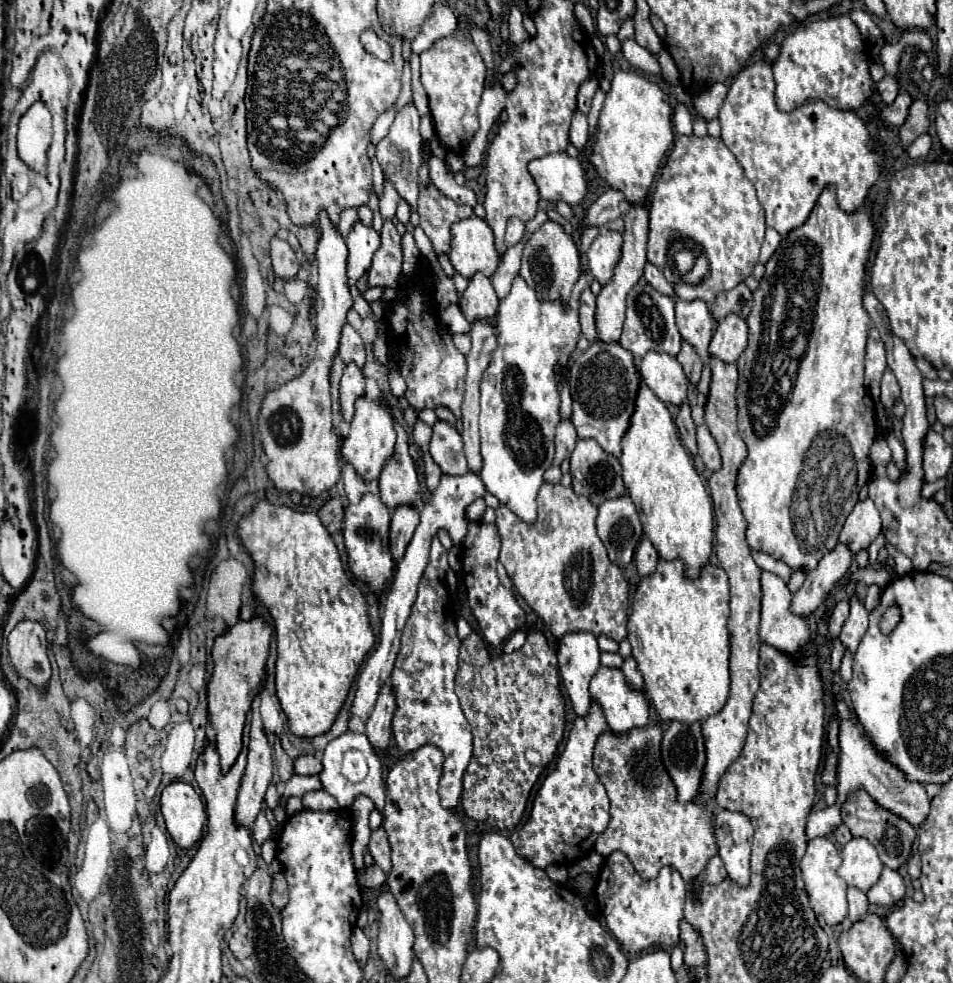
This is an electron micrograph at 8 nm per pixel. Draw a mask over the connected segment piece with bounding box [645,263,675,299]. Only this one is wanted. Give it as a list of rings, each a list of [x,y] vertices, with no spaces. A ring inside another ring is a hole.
[[[651,263],[645,265],[645,279],[647,279],[647,283],[651,283],[659,293],[663,293],[663,295],[675,299],[675,291],[673,291],[673,287],[667,283],[667,279],[663,277],[663,273],[661,273],[655,265],[651,265]]]

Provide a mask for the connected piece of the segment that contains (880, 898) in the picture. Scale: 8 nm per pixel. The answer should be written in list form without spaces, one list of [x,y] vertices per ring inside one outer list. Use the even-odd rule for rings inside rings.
[[[883,867],[883,873],[877,881],[875,887],[869,889],[867,897],[869,897],[869,903],[875,903],[875,905],[895,905],[899,899],[903,899],[905,895],[905,883],[903,883],[903,877],[889,869],[889,867]]]

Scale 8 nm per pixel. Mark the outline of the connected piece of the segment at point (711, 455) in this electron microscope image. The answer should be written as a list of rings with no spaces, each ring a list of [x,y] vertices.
[[[705,425],[697,427],[697,443],[699,443],[699,455],[709,471],[719,471],[721,469],[721,455],[717,449],[717,443],[713,441],[709,429]]]

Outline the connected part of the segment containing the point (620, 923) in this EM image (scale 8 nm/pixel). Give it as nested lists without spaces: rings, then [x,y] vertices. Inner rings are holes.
[[[613,851],[599,873],[595,895],[607,927],[619,941],[621,949],[635,955],[649,947],[675,947],[679,943],[679,923],[685,907],[685,883],[673,867],[663,867],[657,879],[645,881],[639,877],[625,853]]]

